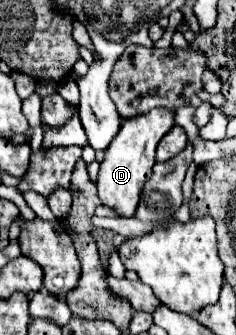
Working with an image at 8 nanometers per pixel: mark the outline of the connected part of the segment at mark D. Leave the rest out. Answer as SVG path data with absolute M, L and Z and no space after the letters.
M154 108L144 116L136 116L132 120L124 120L122 128L108 146L104 162L100 164L98 172L98 196L104 206L112 208L120 218L132 218L140 200L140 192L144 182L152 174L154 166L154 152L162 136L176 124L172 108Z

